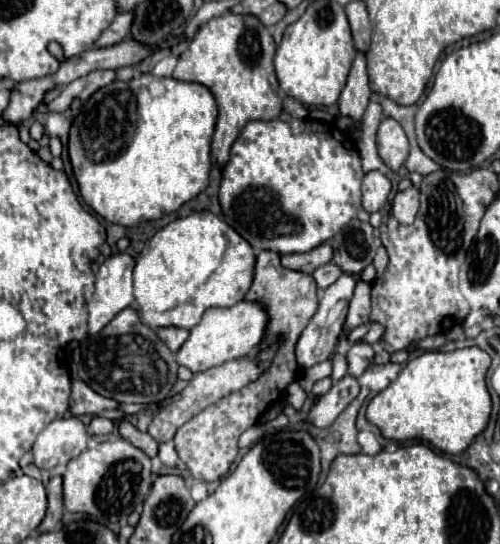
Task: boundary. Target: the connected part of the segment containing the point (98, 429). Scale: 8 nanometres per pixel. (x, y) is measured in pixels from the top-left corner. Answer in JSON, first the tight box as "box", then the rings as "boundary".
{"box":[87,417,115,435],"boundary":[[[93,417],[91,425],[87,427],[89,435],[109,435],[113,429],[115,429],[115,423],[103,417]]]}

